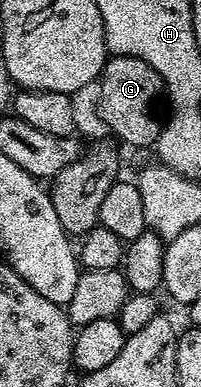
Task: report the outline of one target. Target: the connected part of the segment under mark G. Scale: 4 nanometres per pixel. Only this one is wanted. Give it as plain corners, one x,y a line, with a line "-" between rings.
108,56
107,65
99,76
99,113
105,124
111,128
116,142
124,141
127,145
136,145
143,149
154,146
159,137
161,116
159,117
159,97
164,96
163,80
149,63
136,57

